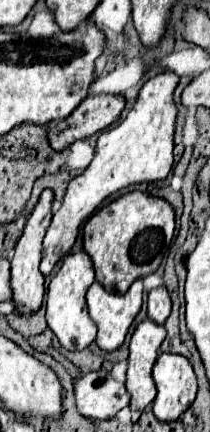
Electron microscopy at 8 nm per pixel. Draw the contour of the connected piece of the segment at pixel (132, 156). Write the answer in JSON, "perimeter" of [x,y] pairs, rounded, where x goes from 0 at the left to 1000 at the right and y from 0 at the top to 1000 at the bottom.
{"perimeter":[[[767,167],[710,181],[662,208],[662,222],[633,250],[614,255],[605,273],[557,296],[481,306],[433,380],[329,421],[300,472],[252,500],[243,523],[214,542],[205,602],[186,616],[205,639],[224,639],[252,616],[338,579],[386,519],[481,477],[490,463],[624,426],[748,421],[795,412],[824,384],[824,310],[843,282],[843,245],[824,231],[824,213],[843,194],[852,176],[833,167]]]}

